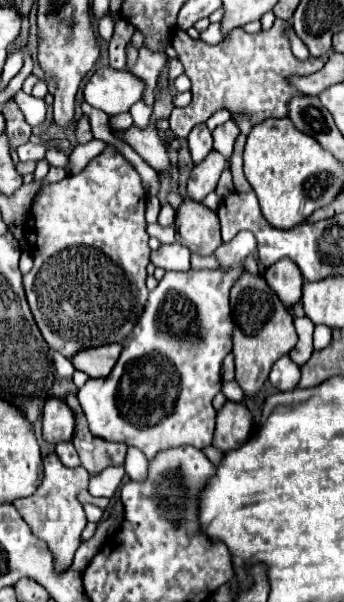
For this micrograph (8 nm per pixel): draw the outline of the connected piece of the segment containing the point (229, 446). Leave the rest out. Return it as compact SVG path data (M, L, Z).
M226 402L216 416L214 446L222 452L240 448L252 430L252 414L242 402Z

